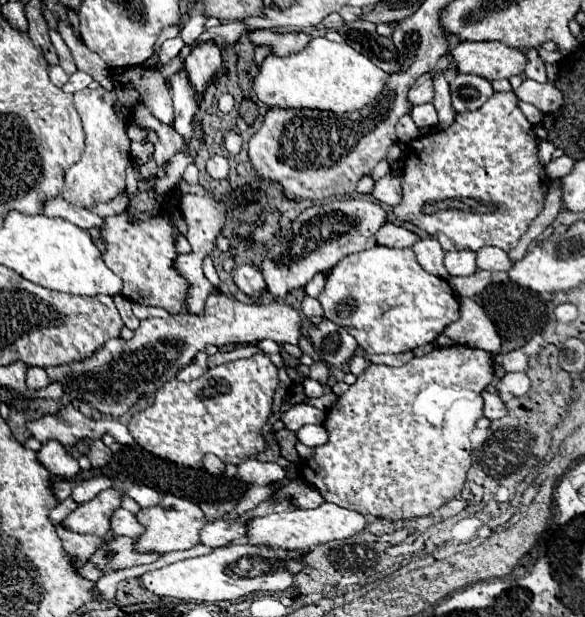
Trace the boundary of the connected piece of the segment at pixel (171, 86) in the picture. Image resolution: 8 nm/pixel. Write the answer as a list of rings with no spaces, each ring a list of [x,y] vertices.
[[[178,72],[176,76],[172,76],[172,80],[168,80],[168,90],[174,102],[174,116],[176,116],[174,130],[182,134],[184,138],[190,138],[192,134],[190,120],[198,110],[198,96],[196,96],[196,90],[188,82],[188,74]]]

